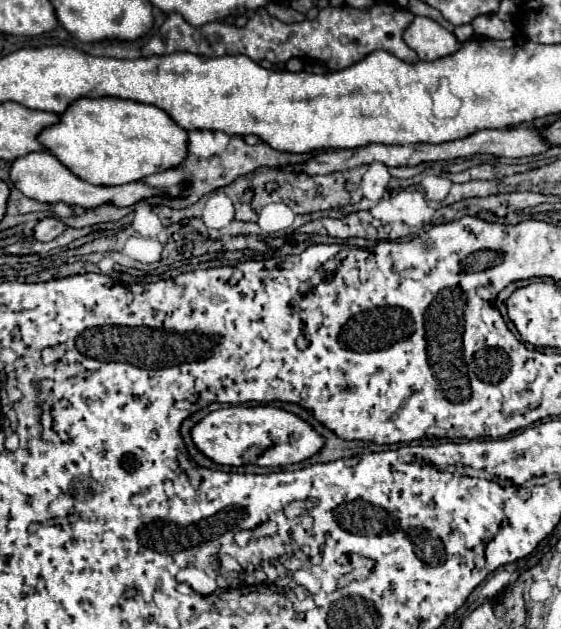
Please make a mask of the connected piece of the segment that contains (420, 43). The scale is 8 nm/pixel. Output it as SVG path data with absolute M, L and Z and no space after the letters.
M424 16L414 18L414 22L404 32L404 40L424 62L450 56L464 46L464 42L460 42L452 32Z

